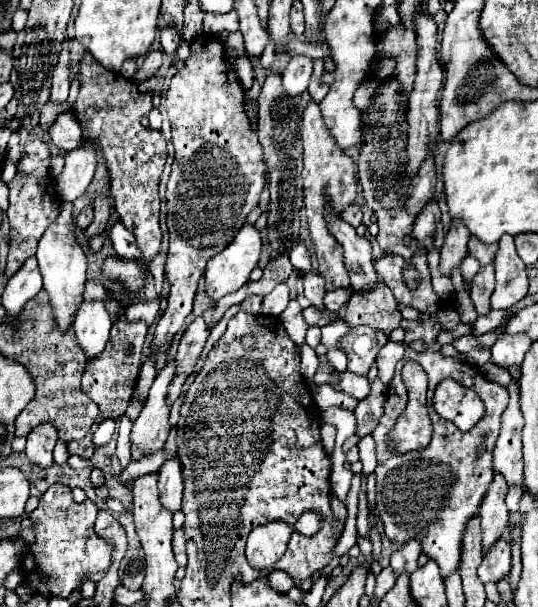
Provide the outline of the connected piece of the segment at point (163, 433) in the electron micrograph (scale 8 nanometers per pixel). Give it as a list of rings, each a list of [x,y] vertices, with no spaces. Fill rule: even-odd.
[[[170,361],[156,375],[156,379],[154,379],[154,383],[150,387],[148,401],[142,407],[138,419],[134,421],[134,427],[132,427],[132,433],[130,433],[130,441],[132,441],[132,447],[138,447],[142,451],[142,455],[152,455],[158,449],[162,449],[164,443],[166,443],[166,439],[168,439],[168,433],[172,429],[172,425],[168,421],[168,417],[170,417],[170,403],[166,403],[166,387],[170,387],[170,379],[174,379],[174,361]]]

